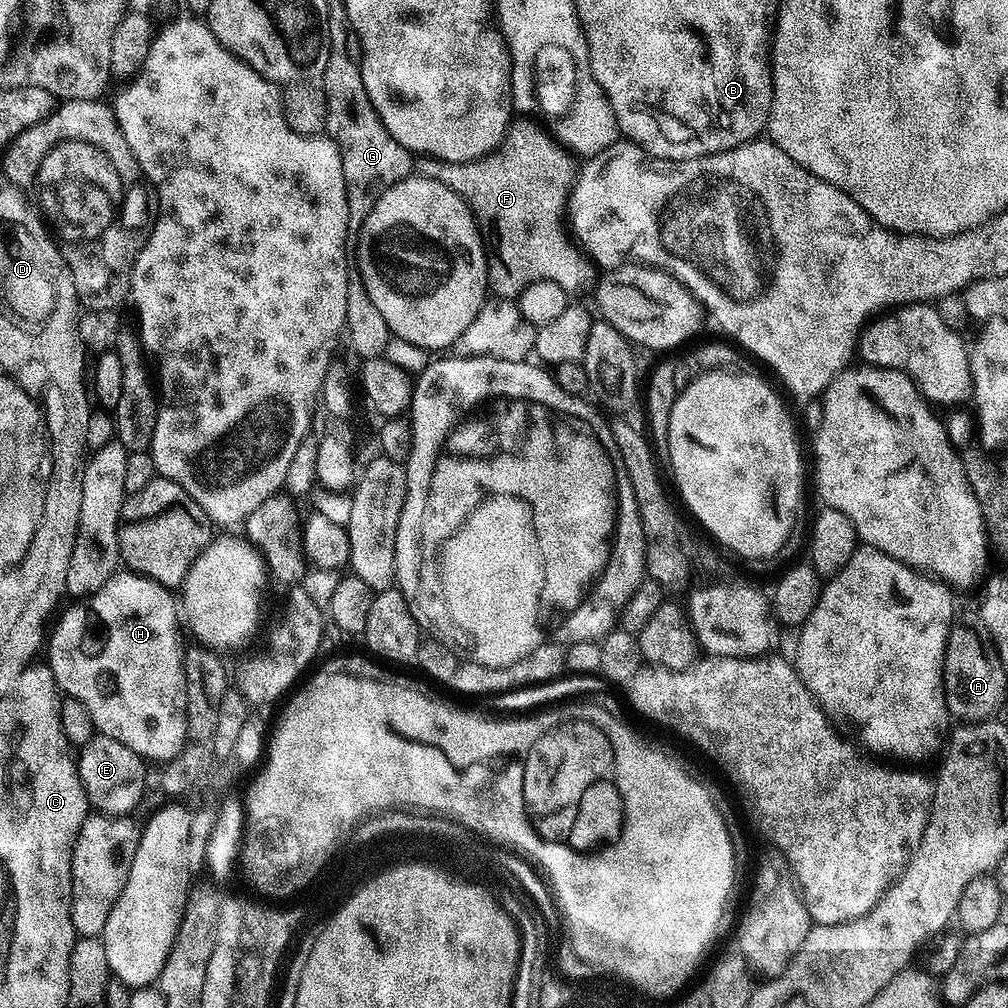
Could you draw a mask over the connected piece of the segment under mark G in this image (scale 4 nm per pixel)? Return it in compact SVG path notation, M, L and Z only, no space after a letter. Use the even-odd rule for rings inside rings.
M342 38L330 41L330 58L326 58L322 87L328 103L326 132L340 147L342 174L346 182L348 226L349 229L359 230L370 210L374 210L374 202L378 202L390 186L413 175L414 156L393 138L386 126L382 126L382 118L378 118L364 89L359 63L346 54L346 44Z

